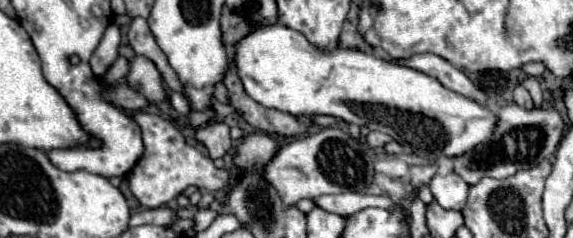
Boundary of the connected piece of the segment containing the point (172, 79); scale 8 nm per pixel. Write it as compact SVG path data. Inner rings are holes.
M136 17L136 19L132 21L130 31L128 31L128 43L130 43L130 47L134 49L136 55L148 57L148 59L158 67L158 71L162 73L164 83L166 83L170 89L182 93L182 85L180 85L180 81L178 81L174 69L172 69L170 63L166 61L166 55L162 53L162 49L158 49L158 43L154 41L154 35L150 33L150 27L148 27L146 19Z

